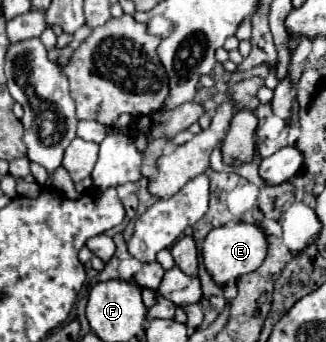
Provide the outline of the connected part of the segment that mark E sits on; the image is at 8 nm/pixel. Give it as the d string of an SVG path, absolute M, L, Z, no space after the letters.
M229 222L207 234L201 254L203 254L203 264L209 270L209 274L213 276L213 280L219 284L227 284L247 272L257 270L263 264L263 260L267 256L267 238L259 224Z

